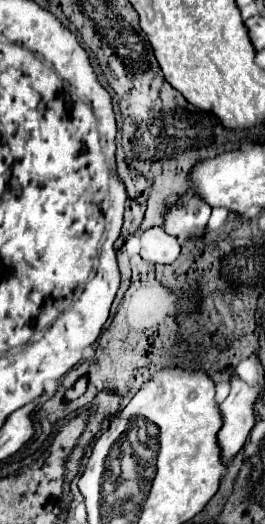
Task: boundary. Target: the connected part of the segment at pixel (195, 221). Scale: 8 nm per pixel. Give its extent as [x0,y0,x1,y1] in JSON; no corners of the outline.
[166,198,210,240]

